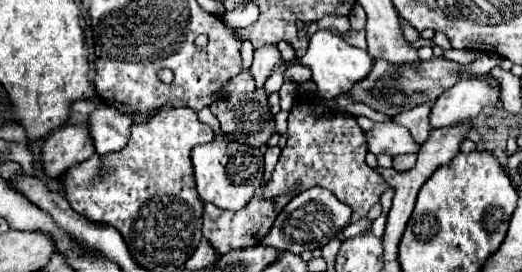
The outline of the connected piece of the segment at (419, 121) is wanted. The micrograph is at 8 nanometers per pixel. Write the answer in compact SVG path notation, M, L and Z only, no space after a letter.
M423 102L423 104L417 104L413 106L411 110L403 112L403 114L397 114L393 116L391 120L397 122L397 124L403 124L411 130L413 138L417 138L419 144L423 144L431 132L431 126L429 126L429 114L431 114L431 106L433 102Z

